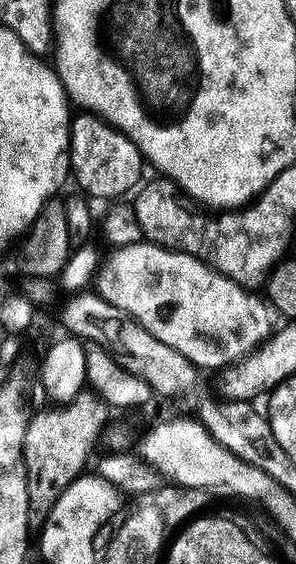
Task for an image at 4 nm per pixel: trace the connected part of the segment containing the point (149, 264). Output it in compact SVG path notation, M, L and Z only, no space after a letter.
M138 243L127 244L109 253L107 261L100 268L98 265L94 287L105 302L113 302L113 306L128 312L136 322L145 326L145 330L149 330L149 334L153 334L153 338L161 338L165 346L173 346L173 350L185 354L196 369L221 370L243 359L247 353L254 352L271 335L272 309L262 299L259 301L254 291L243 288L189 254L163 248L160 244Z

